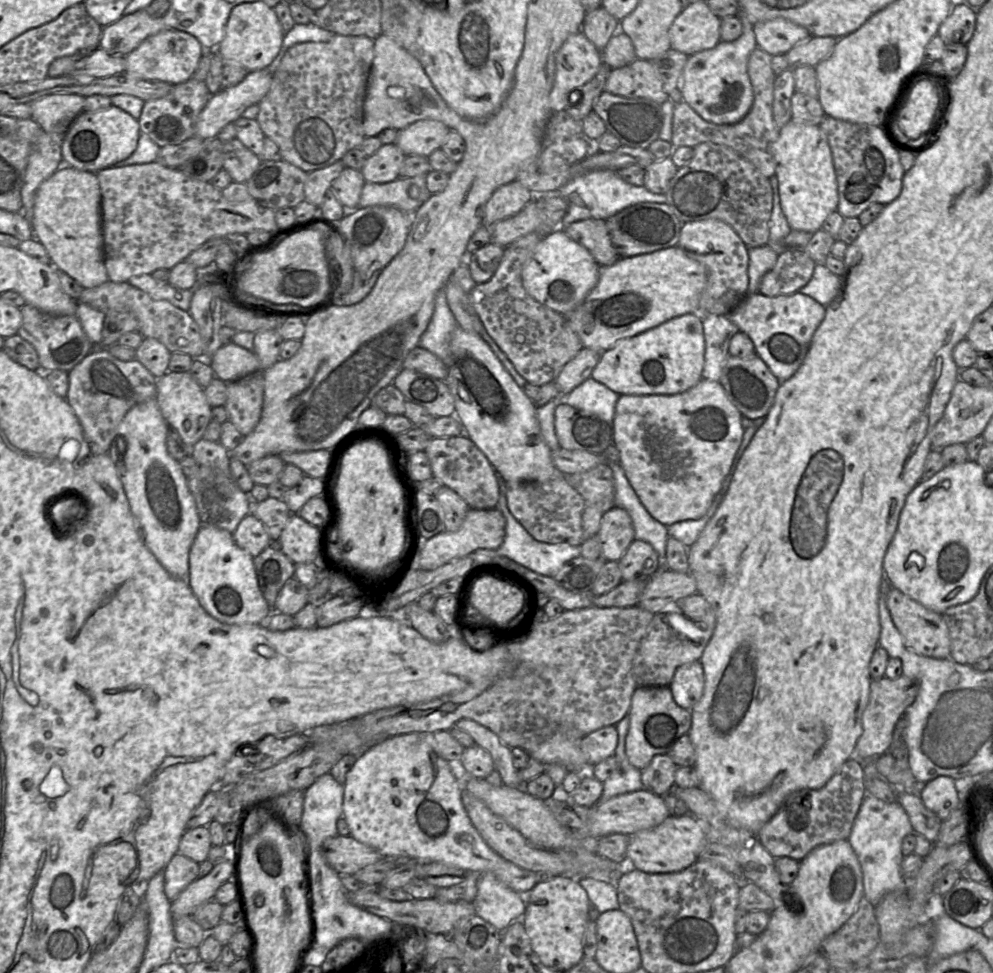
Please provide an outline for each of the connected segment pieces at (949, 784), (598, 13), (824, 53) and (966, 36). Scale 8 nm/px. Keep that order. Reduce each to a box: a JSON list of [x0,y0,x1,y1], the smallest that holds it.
[[919,776,959,821],[581,6,619,52],[784,36,838,69],[938,3,977,45]]

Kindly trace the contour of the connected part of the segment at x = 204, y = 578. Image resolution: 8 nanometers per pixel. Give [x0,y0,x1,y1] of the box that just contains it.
[187,525,273,624]

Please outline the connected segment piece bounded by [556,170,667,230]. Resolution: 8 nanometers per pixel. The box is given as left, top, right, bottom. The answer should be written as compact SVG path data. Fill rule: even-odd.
M596 170L578 176L560 187L556 192L565 199L572 194L577 194L582 200L582 206L575 206L572 203L568 203L567 212L559 227L559 229L562 230L576 221L591 218L606 220L623 209L639 203L651 202L663 204L667 201L664 194L655 194L650 192L644 186L629 184L618 175L617 171L613 170Z

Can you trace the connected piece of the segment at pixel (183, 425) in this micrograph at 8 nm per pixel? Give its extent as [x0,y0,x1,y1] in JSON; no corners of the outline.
[156,371,212,447]

